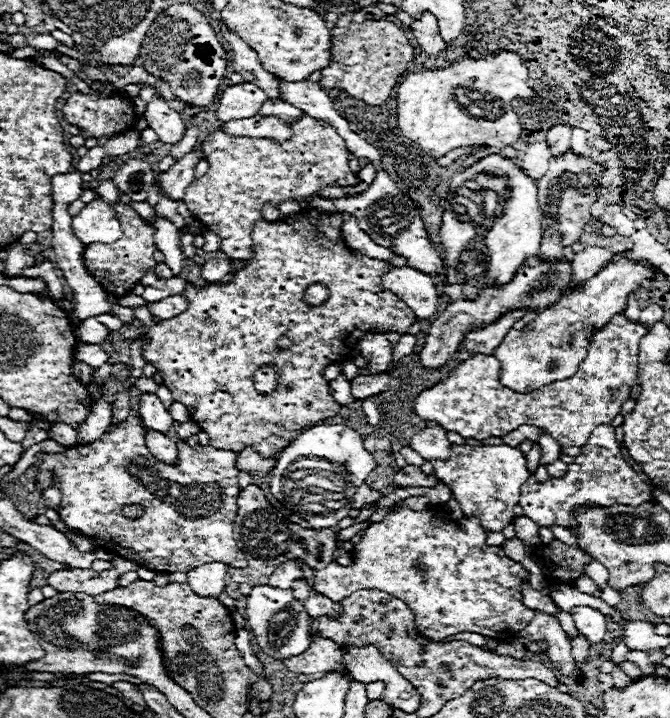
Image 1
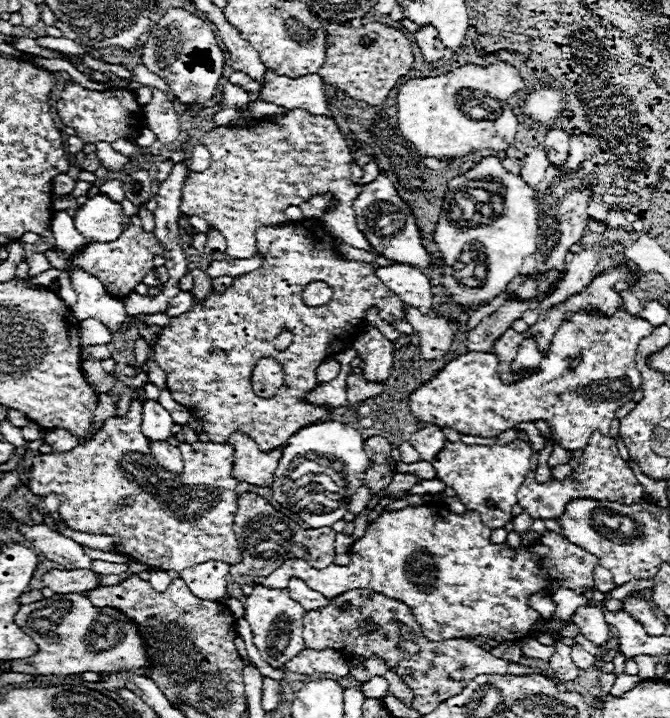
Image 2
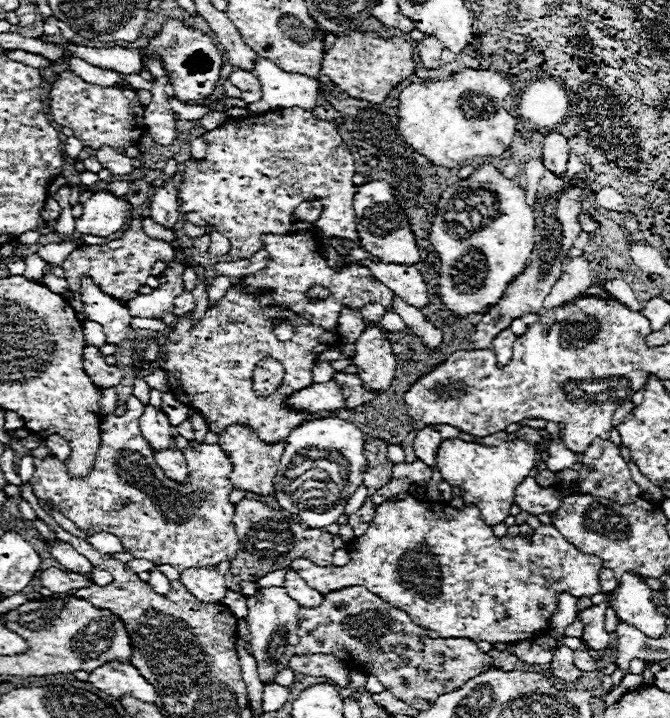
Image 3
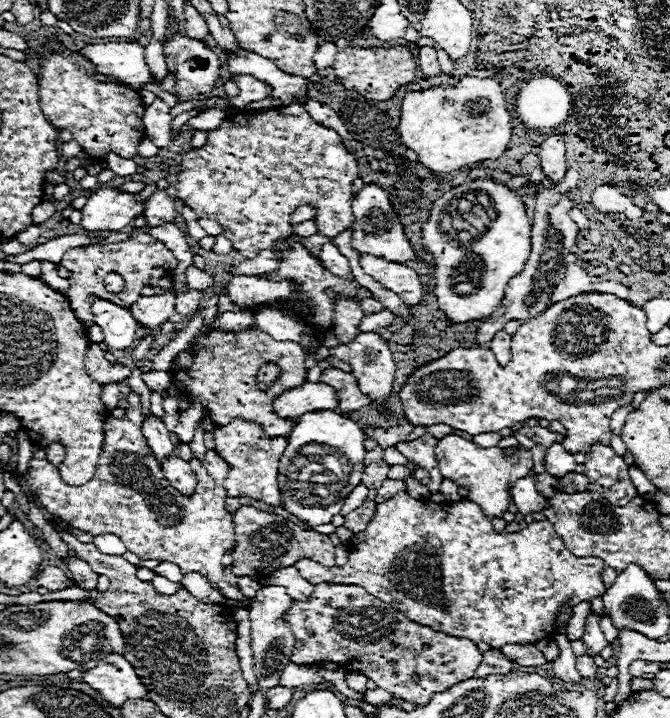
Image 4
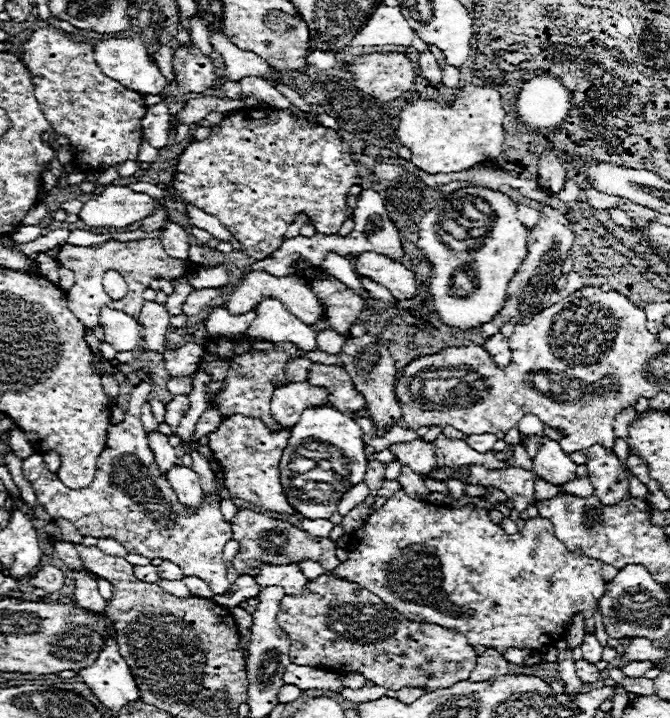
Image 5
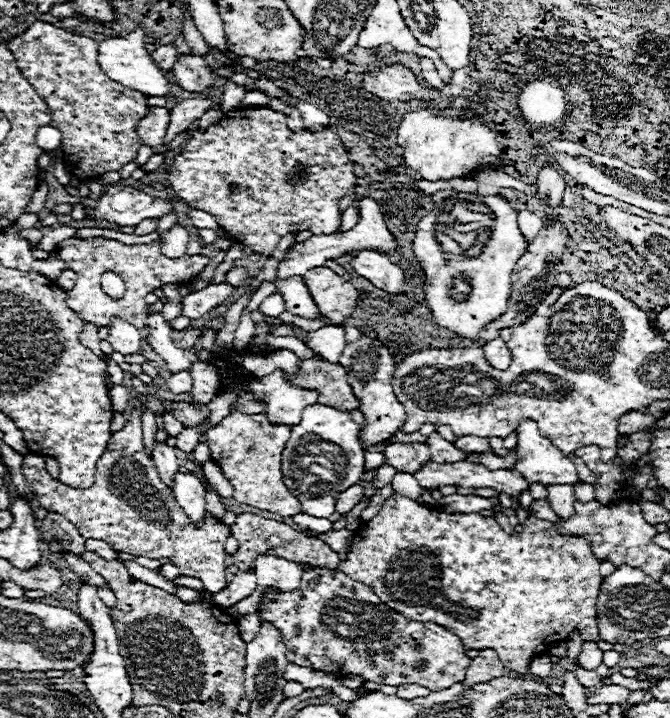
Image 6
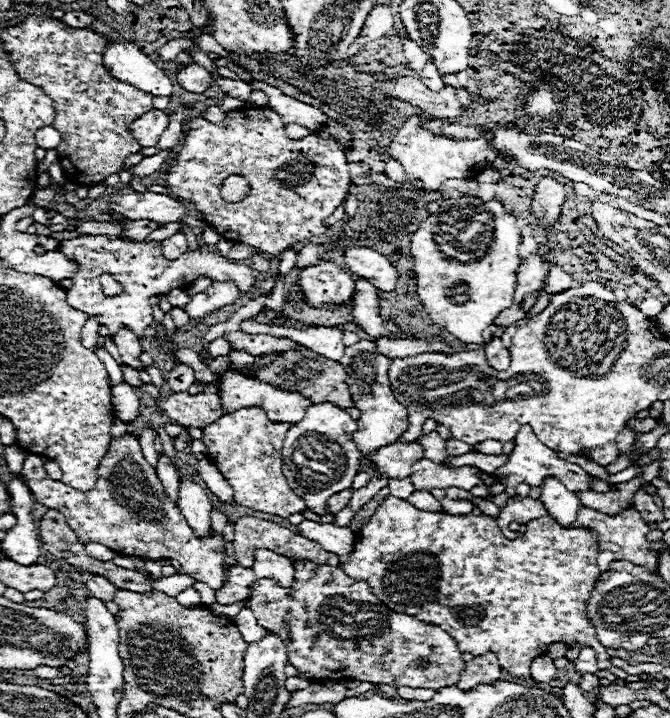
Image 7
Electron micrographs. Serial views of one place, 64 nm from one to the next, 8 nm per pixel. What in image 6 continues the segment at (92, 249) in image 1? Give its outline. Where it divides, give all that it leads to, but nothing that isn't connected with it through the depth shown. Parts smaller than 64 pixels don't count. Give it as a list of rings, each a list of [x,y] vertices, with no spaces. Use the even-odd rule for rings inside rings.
[[[68,238],[58,244],[56,254],[60,260],[68,264],[70,270],[76,272],[76,286],[68,292],[68,308],[72,308],[80,318],[86,320],[86,324],[96,326],[108,326],[110,316],[126,318],[136,328],[146,326],[146,302],[144,296],[148,292],[154,292],[154,288],[162,288],[164,284],[184,284],[196,278],[210,258],[206,256],[182,256],[182,258],[166,258],[160,252],[160,240],[154,240],[150,244],[122,244],[118,240],[106,240],[106,238],[88,238],[88,240],[74,240]],[[104,272],[116,272],[126,282],[126,294],[120,300],[114,300],[106,296],[100,288],[100,276]]]

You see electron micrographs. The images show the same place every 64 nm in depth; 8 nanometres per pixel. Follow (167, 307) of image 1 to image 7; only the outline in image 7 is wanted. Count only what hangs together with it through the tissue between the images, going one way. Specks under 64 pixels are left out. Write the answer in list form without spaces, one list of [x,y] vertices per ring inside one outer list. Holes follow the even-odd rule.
[[[212,282],[204,292],[190,296],[190,302],[184,306],[184,312],[190,318],[204,318],[206,314],[234,304],[240,298],[240,290],[234,282]]]

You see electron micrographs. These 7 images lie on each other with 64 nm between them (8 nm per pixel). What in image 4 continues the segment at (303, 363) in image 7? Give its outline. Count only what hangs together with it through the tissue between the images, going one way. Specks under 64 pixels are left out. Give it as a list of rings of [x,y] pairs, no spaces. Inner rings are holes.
[[[330,368],[322,374],[324,384],[330,384],[336,388],[338,392],[338,402],[340,402],[340,410],[342,412],[352,412],[356,408],[362,408],[364,404],[370,404],[370,398],[366,394],[362,394],[362,390],[358,388],[358,382],[352,374],[342,372],[338,368]]]

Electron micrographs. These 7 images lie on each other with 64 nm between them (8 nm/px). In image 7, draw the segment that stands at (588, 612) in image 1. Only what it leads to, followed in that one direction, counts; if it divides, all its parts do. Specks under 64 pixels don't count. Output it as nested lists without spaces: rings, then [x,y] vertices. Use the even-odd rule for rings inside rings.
[[[582,648],[580,656],[574,660],[576,672],[578,674],[596,674],[598,672],[598,660],[596,660],[596,652],[592,648]]]

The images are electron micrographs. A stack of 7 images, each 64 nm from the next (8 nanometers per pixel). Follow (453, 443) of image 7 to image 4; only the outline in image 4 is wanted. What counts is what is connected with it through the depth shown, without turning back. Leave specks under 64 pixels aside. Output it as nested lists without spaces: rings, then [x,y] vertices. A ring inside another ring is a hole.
[[[488,432],[488,434],[480,434],[480,436],[474,436],[472,442],[478,444],[480,448],[492,448],[492,446],[498,446],[500,442],[500,432]]]

